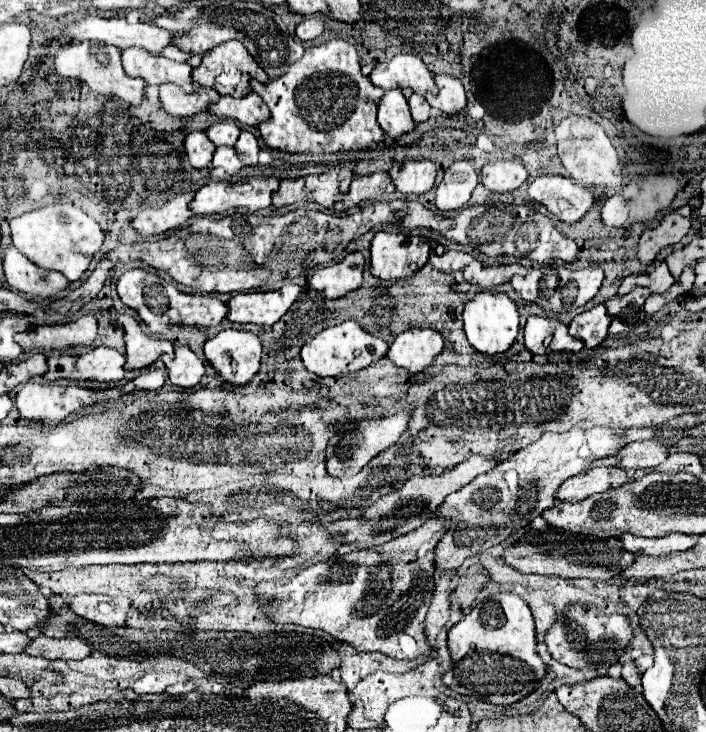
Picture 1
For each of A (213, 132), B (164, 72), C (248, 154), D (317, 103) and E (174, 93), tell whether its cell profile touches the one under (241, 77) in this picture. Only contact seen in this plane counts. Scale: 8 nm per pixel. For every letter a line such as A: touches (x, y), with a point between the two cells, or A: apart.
A: apart
B: touches (192, 79)
C: apart
D: touches (257, 81)
E: touches (212, 88)

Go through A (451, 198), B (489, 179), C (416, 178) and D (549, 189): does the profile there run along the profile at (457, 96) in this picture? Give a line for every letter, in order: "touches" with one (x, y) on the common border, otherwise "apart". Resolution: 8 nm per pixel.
A: apart
B: apart
C: apart
D: apart

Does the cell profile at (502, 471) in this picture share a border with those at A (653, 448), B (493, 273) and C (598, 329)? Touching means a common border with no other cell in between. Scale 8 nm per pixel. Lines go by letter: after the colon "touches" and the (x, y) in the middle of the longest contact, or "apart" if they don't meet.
A: touches (608, 455)
B: apart
C: apart

